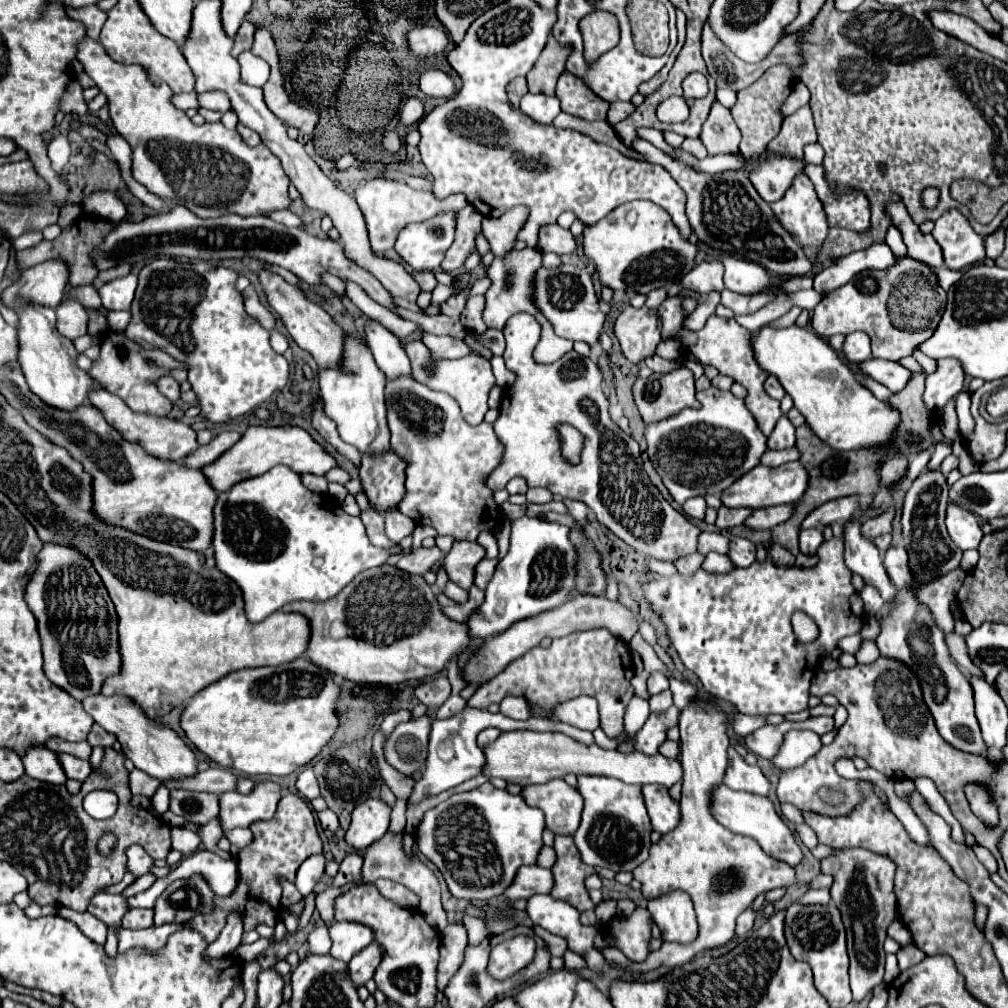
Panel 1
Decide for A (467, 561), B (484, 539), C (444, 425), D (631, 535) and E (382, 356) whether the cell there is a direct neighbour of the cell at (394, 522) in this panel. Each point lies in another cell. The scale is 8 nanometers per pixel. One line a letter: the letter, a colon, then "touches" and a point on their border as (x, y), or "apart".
A: apart
B: apart
C: touches (407, 516)
D: apart
E: apart

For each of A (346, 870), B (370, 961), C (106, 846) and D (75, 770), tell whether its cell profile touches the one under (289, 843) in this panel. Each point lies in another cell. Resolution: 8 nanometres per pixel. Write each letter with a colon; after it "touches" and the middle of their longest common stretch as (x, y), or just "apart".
A: apart
B: apart
C: apart
D: apart

